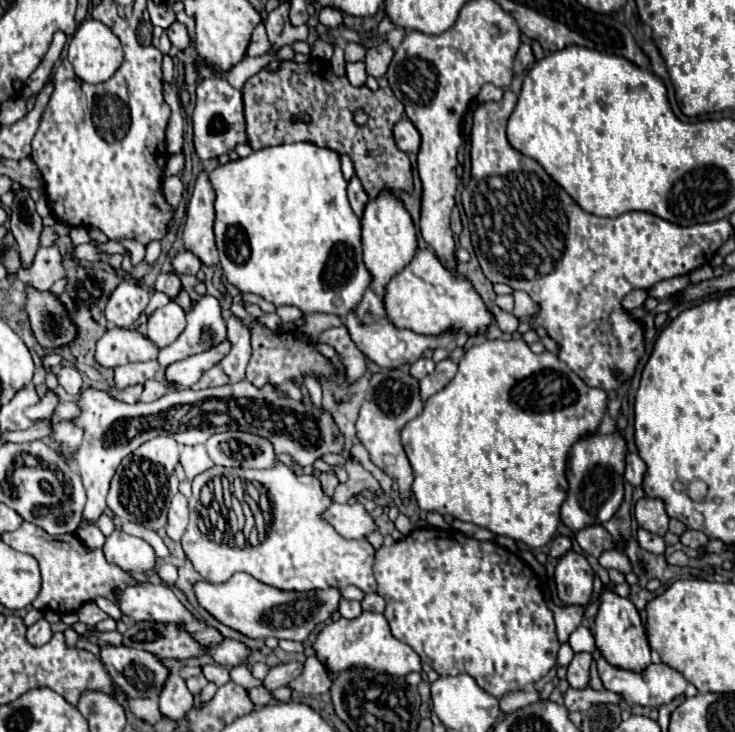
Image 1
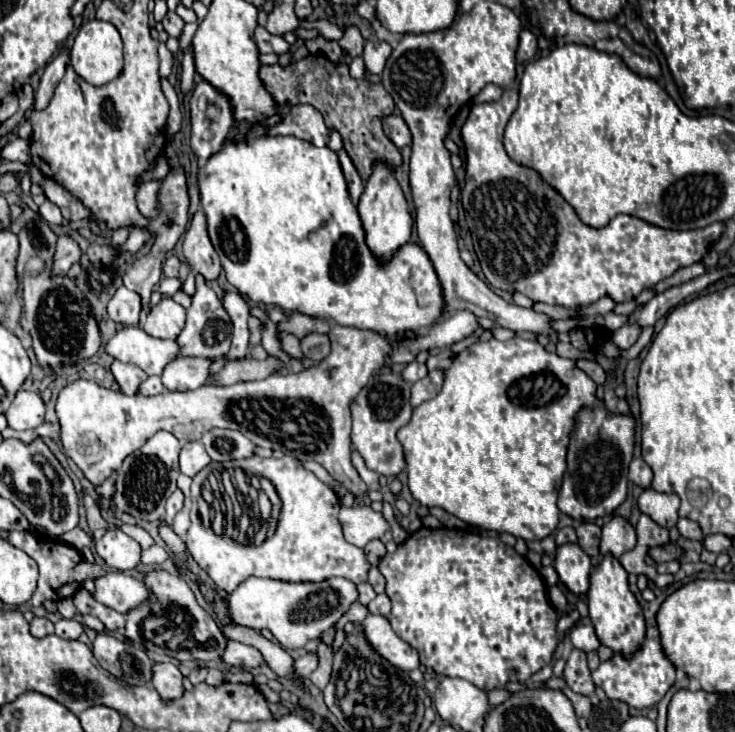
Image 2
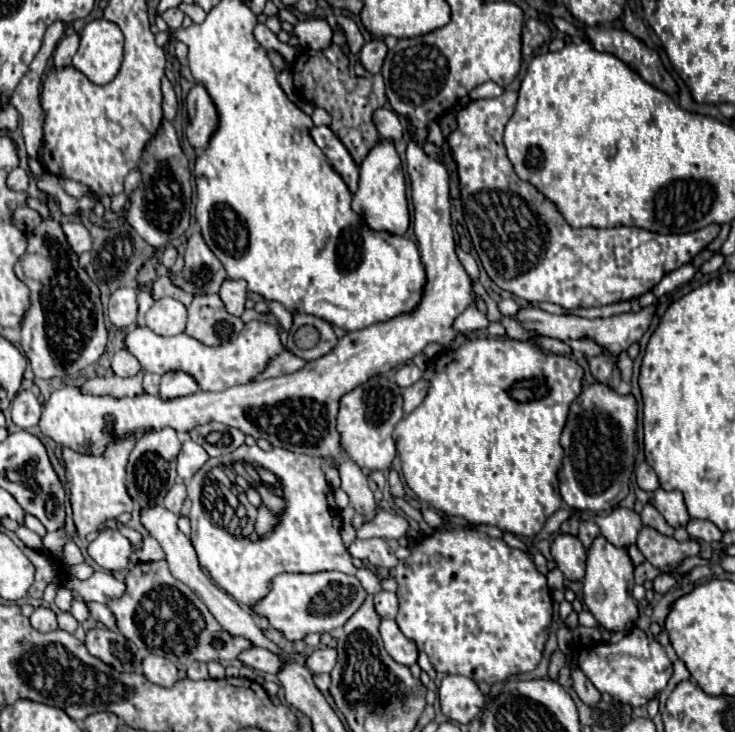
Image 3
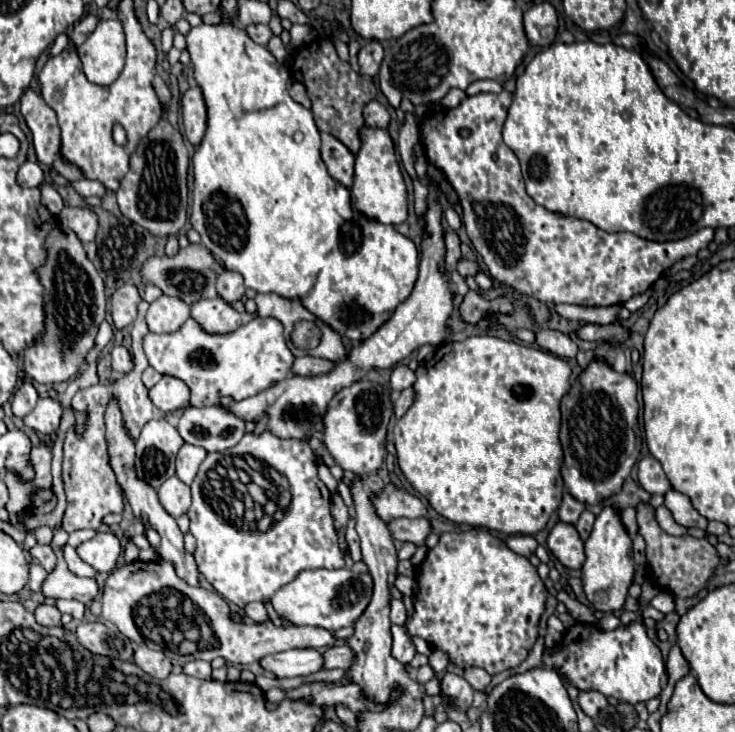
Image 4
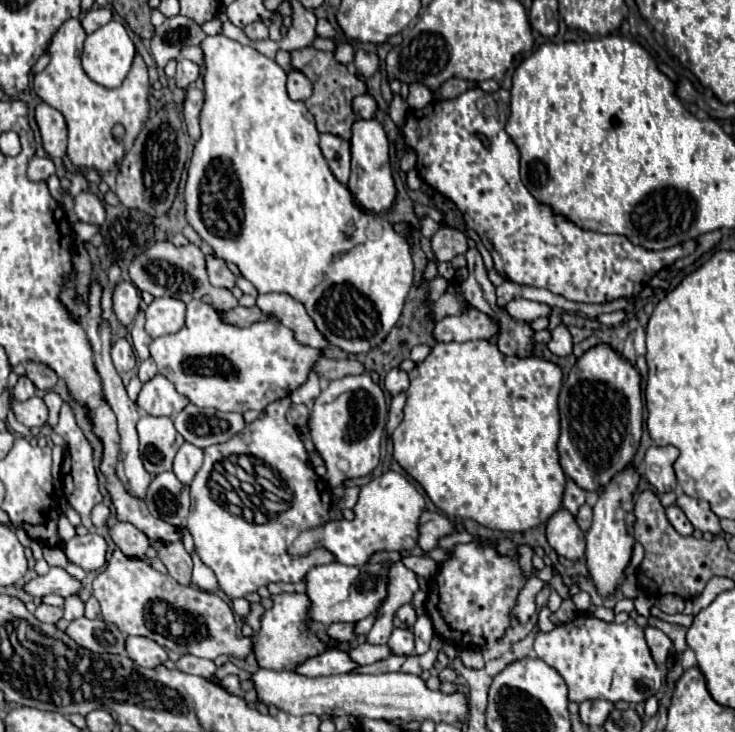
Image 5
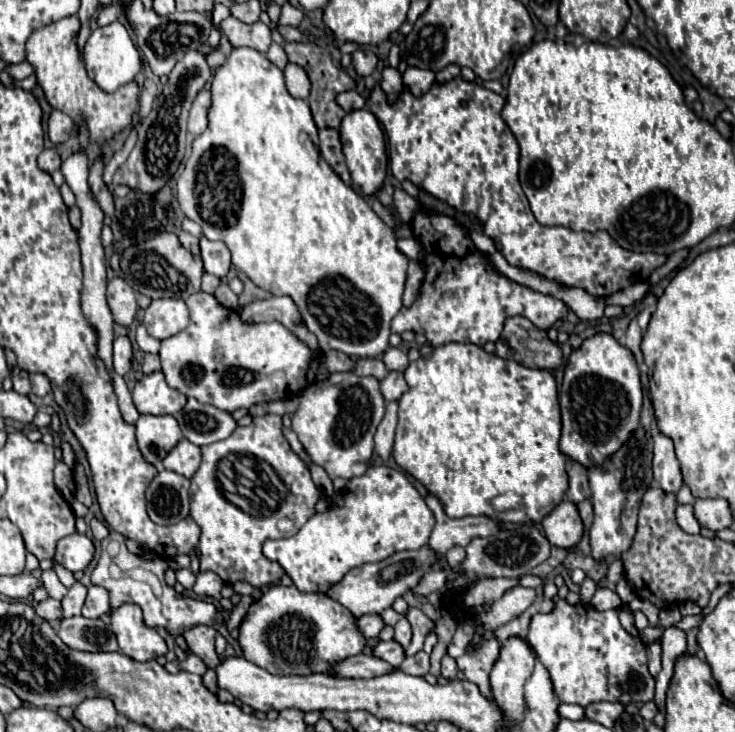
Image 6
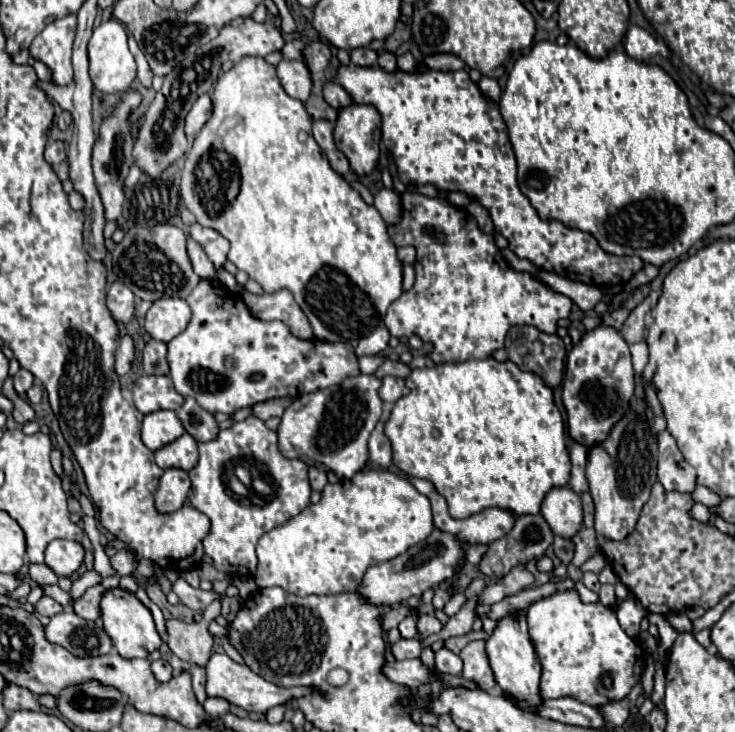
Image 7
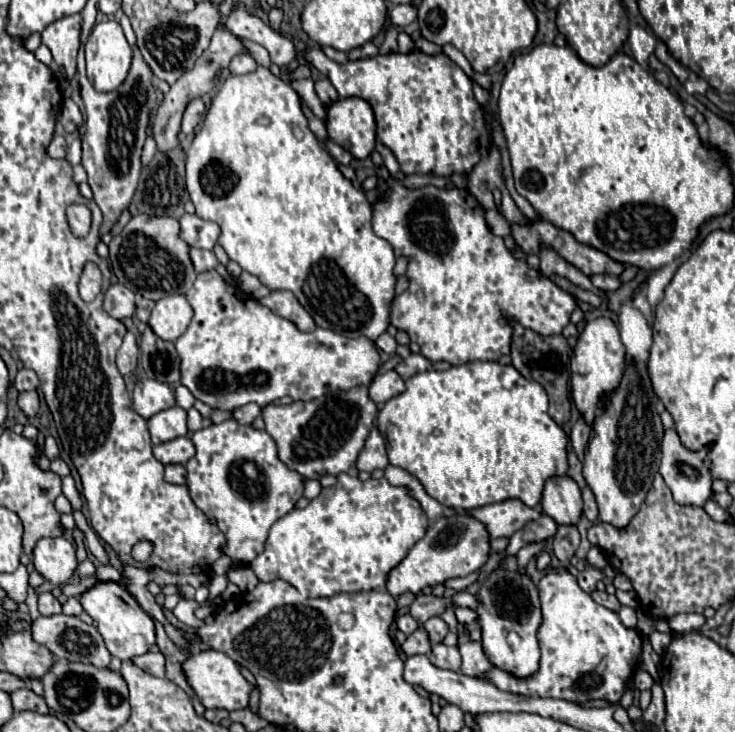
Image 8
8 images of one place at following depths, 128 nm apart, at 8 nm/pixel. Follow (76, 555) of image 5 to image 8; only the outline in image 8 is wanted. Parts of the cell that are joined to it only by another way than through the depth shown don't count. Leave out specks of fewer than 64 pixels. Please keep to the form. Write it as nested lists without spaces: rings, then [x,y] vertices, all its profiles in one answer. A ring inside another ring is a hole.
[[[62,536],[38,540],[32,552],[32,562],[36,566],[36,572],[56,586],[66,584],[78,566],[72,542]]]

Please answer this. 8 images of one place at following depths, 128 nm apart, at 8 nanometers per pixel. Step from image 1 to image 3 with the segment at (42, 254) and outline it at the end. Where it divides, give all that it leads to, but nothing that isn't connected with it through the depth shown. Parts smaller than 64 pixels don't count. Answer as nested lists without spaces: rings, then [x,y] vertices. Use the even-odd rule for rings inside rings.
[[[66,222],[62,228],[64,228],[64,234],[68,236],[68,242],[76,254],[82,254],[92,248],[92,236],[82,222]]]

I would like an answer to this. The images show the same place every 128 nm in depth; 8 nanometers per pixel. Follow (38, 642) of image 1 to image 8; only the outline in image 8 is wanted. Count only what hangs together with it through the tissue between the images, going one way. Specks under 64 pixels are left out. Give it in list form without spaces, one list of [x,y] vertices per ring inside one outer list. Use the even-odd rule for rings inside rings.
[[[40,594],[38,596],[38,610],[42,616],[52,616],[52,614],[60,614],[62,606],[52,594]]]

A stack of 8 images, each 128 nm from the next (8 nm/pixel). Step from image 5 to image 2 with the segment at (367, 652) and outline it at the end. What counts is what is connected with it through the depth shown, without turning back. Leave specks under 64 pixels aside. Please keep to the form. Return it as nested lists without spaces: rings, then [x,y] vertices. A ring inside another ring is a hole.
[[[304,654],[296,660],[296,672],[302,676],[310,676],[318,668],[318,654]]]

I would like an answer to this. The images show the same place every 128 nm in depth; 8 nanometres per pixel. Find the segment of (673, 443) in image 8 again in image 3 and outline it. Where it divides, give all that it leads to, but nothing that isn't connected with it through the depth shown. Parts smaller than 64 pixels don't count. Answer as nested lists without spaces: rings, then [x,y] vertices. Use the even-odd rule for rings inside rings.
[[[642,462],[642,464],[636,468],[636,482],[638,482],[638,486],[640,486],[642,490],[646,490],[648,494],[652,494],[654,490],[660,488],[660,482],[658,482],[656,472],[654,472],[646,462]]]

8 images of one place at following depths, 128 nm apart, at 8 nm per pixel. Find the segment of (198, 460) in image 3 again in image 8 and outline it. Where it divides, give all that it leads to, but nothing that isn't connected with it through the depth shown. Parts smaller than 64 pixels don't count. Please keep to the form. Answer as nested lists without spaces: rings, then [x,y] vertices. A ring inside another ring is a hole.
[[[180,436],[170,442],[162,442],[162,444],[154,446],[154,456],[164,466],[166,464],[186,464],[194,454],[196,454],[196,448],[194,448],[192,440],[186,436]]]

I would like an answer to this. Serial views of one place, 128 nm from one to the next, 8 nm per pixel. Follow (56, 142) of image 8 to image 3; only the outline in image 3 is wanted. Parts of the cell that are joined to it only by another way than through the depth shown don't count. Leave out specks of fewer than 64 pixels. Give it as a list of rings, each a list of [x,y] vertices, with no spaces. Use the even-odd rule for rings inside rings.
[[[16,168],[8,176],[8,188],[12,190],[26,190],[28,188],[28,170]]]

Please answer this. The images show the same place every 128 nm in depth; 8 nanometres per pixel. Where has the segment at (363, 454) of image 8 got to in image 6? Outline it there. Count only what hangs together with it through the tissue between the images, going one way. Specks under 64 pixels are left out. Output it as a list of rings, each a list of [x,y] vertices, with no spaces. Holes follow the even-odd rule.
[[[388,402],[386,404],[386,414],[384,420],[380,422],[376,436],[374,436],[374,452],[382,458],[388,460],[392,456],[392,442],[394,442],[394,428],[396,428],[396,416],[398,412],[398,404],[396,402]]]

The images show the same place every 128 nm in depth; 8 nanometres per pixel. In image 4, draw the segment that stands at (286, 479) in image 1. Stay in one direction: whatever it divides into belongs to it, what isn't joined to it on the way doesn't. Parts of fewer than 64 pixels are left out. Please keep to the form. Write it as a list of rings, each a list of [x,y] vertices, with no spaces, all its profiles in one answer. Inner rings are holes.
[[[272,432],[246,434],[234,448],[236,456],[256,456],[256,460],[272,466],[284,474],[292,488],[292,502],[280,522],[274,522],[266,532],[250,532],[232,526],[220,512],[215,512],[205,500],[203,484],[207,479],[204,472],[215,468],[217,453],[208,453],[201,464],[198,476],[190,485],[192,502],[188,510],[190,532],[196,538],[196,564],[214,590],[228,602],[244,608],[248,602],[262,602],[272,598],[276,590],[292,582],[304,570],[314,568],[344,568],[344,558],[338,548],[338,536],[334,520],[330,516],[330,490],[318,478],[316,456],[312,448],[302,440],[280,440]]]

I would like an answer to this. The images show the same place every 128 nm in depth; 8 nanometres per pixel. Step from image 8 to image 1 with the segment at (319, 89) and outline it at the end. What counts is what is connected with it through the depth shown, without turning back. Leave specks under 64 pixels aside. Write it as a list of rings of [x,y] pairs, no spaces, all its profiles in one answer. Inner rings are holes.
[[[406,116],[394,124],[394,140],[402,152],[418,152],[420,148],[420,134]]]

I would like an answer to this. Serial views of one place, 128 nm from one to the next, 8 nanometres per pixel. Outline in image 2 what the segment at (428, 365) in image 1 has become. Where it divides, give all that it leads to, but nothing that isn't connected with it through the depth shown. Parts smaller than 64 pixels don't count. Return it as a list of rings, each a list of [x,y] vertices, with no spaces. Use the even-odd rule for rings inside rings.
[[[410,362],[410,364],[408,364],[404,370],[402,370],[402,378],[404,378],[404,380],[408,380],[410,384],[414,384],[416,380],[420,380],[420,378],[424,376],[422,368],[424,368],[424,364],[418,364],[418,362]]]

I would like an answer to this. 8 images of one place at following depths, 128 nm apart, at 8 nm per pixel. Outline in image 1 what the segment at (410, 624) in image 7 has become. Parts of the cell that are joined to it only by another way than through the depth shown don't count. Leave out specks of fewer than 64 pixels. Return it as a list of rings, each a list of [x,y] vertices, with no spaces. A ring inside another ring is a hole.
[[[362,612],[360,618],[354,618],[354,620],[340,618],[324,626],[322,632],[318,634],[318,640],[314,642],[314,648],[318,652],[318,660],[324,662],[328,670],[334,674],[348,668],[358,668],[358,666],[366,666],[370,670],[386,672],[392,676],[422,672],[420,656],[416,656],[416,652],[408,644],[396,640],[390,632],[390,626],[384,614],[376,614],[376,612]]]

